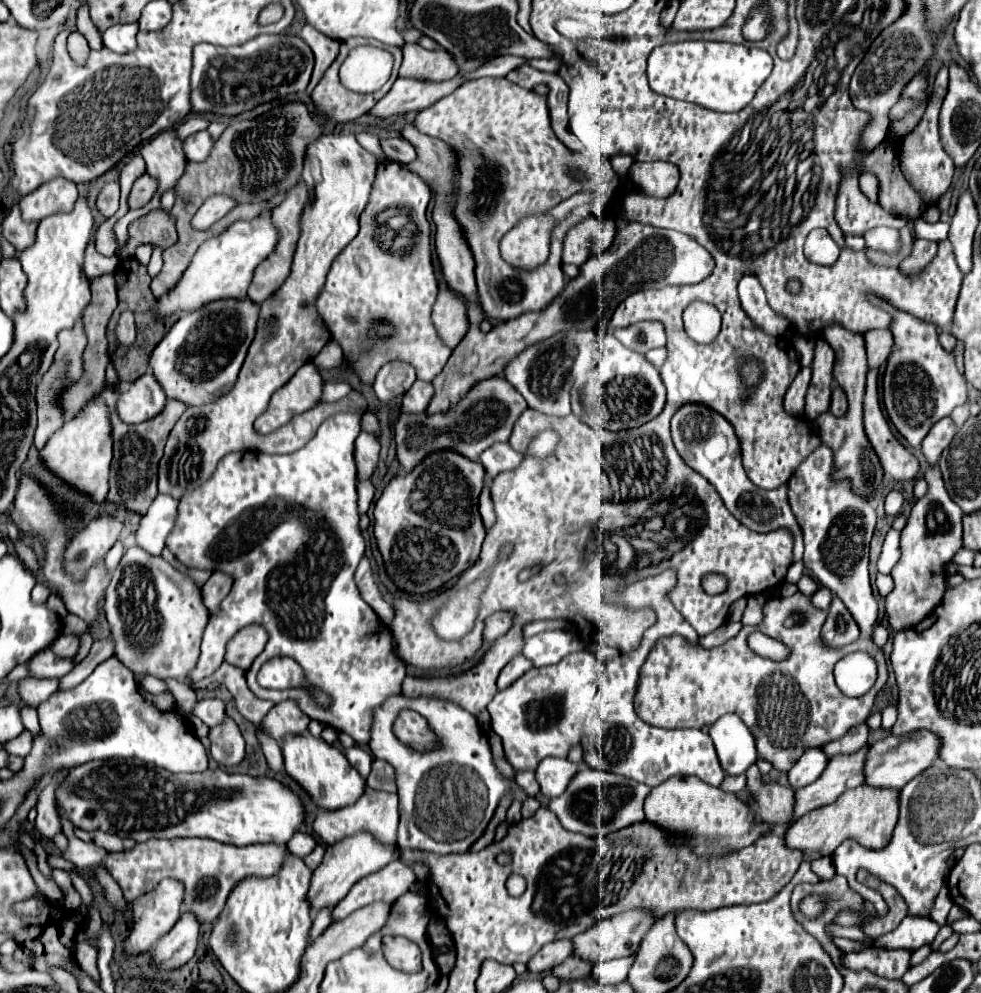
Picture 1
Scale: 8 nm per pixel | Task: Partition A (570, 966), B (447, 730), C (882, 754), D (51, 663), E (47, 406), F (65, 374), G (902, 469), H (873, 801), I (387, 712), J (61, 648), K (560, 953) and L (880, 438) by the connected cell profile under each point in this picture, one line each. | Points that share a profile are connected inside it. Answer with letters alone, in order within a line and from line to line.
A
B I
C
D
E F
G L
H
J
K

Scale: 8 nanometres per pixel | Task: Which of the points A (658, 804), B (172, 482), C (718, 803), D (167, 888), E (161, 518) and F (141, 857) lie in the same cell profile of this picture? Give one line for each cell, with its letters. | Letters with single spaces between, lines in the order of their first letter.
A C
B
D
E
F

